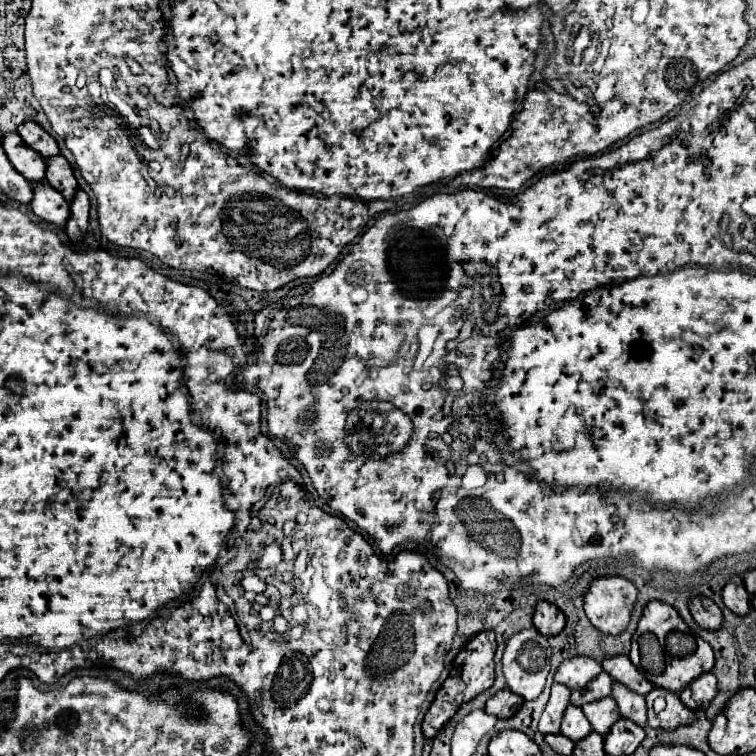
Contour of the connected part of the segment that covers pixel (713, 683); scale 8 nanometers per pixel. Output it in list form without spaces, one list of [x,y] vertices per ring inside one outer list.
[[[709,671],[709,673],[703,673],[701,677],[697,677],[695,681],[691,681],[691,685],[687,685],[685,689],[681,689],[679,697],[693,711],[695,709],[705,709],[713,701],[715,689],[717,689],[717,679]]]

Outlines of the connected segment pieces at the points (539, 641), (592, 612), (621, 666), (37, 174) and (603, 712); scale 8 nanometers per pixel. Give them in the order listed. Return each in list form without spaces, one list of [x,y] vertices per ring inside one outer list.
[[[535,627],[515,633],[507,641],[503,651],[503,673],[507,679],[507,687],[513,693],[525,697],[525,701],[535,699],[545,687],[545,679],[549,673],[549,657],[551,657],[551,647],[547,643],[547,635],[539,633]]]
[[[619,575],[595,577],[585,591],[585,613],[603,633],[619,635],[627,629],[635,597],[633,581]]]
[[[627,655],[605,657],[605,659],[601,661],[601,665],[603,665],[603,669],[605,669],[605,671],[615,679],[615,681],[627,685],[627,687],[633,689],[635,693],[647,695],[647,693],[653,689],[651,681],[647,681],[645,673],[639,671],[639,669],[629,661]]]
[[[5,133],[1,139],[1,147],[5,149],[13,167],[27,181],[43,181],[45,179],[45,159],[29,149],[17,133]]]
[[[609,695],[609,697],[603,697],[599,701],[593,701],[593,703],[587,703],[583,705],[583,713],[585,717],[589,719],[591,727],[599,733],[599,735],[607,735],[611,725],[621,717],[619,715],[619,709],[615,705],[615,699]]]

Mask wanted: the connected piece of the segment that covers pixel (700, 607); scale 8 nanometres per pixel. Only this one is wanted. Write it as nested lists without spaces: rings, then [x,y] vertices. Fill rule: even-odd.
[[[703,595],[691,597],[689,609],[691,609],[693,619],[695,619],[703,629],[715,631],[715,629],[721,627],[721,621],[723,621],[721,609],[719,609],[709,597],[703,597]]]

